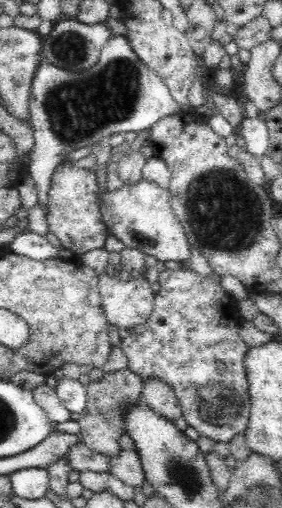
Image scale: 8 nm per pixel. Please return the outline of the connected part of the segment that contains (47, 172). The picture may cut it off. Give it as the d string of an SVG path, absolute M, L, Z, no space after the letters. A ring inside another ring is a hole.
M125 35L110 36L102 48L96 65L85 72L70 73L46 62L42 57L31 85L31 96L28 107L29 121L35 135L35 144L29 155L29 173L38 190L38 197L43 208L48 209L48 191L52 176L58 165L64 163L62 157L80 147L91 148L96 141L108 139L113 133L139 132L151 129L166 116L178 112L178 104L170 95L168 86L134 53Z

